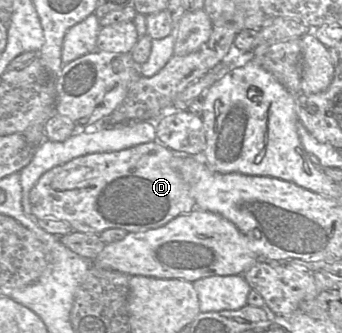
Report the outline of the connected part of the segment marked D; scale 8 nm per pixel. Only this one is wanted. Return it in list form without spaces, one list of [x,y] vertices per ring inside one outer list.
[[[155,140],[120,151],[96,152],[74,158],[40,177],[29,195],[31,214],[37,219],[62,220],[74,231],[98,235],[111,228],[141,232],[161,227],[181,214],[190,213],[196,207],[189,185],[170,166],[174,154]]]

